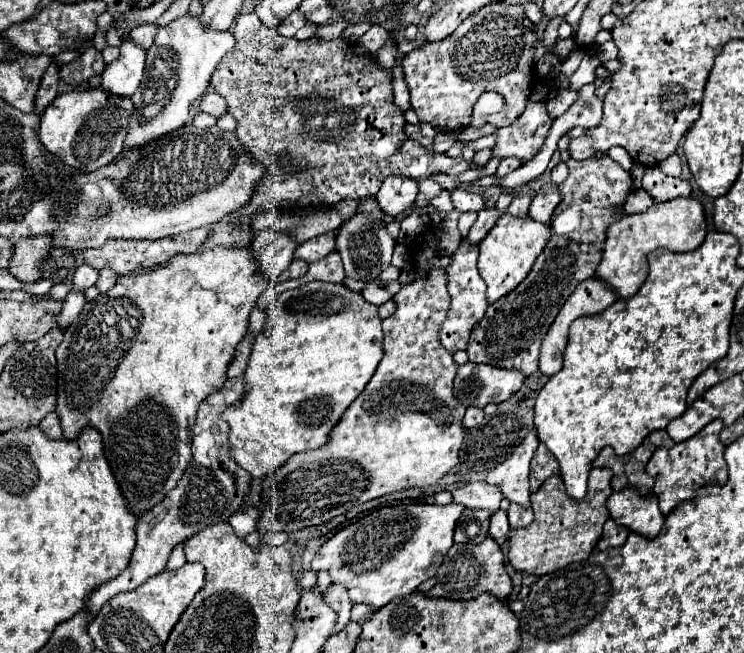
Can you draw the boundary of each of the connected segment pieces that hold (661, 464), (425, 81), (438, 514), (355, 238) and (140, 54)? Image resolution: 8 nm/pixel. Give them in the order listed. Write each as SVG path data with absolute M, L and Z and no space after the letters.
M712 421L700 433L690 437L688 441L676 443L670 451L656 449L656 453L648 461L646 473L654 477L652 493L656 495L658 505L664 515L670 515L678 503L692 501L692 493L696 489L702 489L710 483L724 485L728 481L728 467L724 461L724 445L720 443L720 437L718 437L722 427L724 427L722 421Z
M490 3L482 7L480 11L472 13L468 21L462 21L460 29L456 29L452 37L446 37L444 41L438 41L434 45L422 45L420 49L410 51L402 59L402 71L410 91L412 109L416 111L422 123L430 123L434 127L440 127L442 131L460 131L472 123L472 109L478 97L486 91L496 91L504 97L504 109L500 113L490 115L486 123L498 129L510 125L524 113L530 97L530 89L534 83L534 43L536 43L536 29L532 21L524 15L522 5Z
M412 503L412 505L396 505L372 511L370 515L362 517L356 523L334 533L328 543L320 547L312 561L312 571L328 571L334 583L344 585L352 603L366 603L374 607L388 605L394 597L404 597L416 591L416 587L428 579L432 579L444 561L446 553L452 547L452 537L460 515L464 513L464 505L450 503L450 505L426 505L426 503Z
M358 213L356 217L350 217L342 223L340 233L336 235L336 251L342 257L344 271L348 277L358 281L374 281L380 277L380 273L390 265L392 253L394 253L394 237L386 231L384 225L374 223L372 215Z
M132 39L120 45L120 55L112 63L106 65L102 73L100 87L116 97L130 97L144 75L144 59L146 53L132 43Z

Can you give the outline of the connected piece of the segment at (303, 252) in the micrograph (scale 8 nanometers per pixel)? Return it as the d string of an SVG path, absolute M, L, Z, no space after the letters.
M324 233L320 237L314 237L314 239L298 245L294 257L312 263L318 259L324 259L332 251L334 251L334 237L332 237L332 233Z

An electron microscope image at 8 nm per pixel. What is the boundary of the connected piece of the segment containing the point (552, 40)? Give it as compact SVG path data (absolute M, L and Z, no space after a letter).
M557 17L553 19L553 21L549 21L542 38L542 44L546 47L554 45L559 38L558 28L560 24L563 22L564 17Z

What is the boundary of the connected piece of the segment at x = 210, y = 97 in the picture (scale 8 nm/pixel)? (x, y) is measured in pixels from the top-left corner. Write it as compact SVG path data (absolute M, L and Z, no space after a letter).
M206 93L200 101L200 111L210 113L214 117L220 117L226 113L226 99L218 93Z

